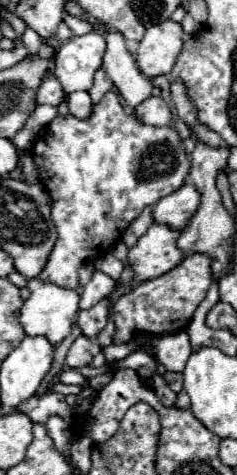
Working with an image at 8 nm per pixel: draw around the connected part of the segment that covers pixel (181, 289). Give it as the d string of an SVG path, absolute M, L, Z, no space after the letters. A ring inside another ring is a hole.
M201 253L187 255L177 267L167 271L157 279L143 281L135 285L129 293L121 295L113 305L113 323L115 335L113 343L129 343L137 333L159 335L163 331L183 331L197 305L205 299L205 293L211 285L211 259Z

